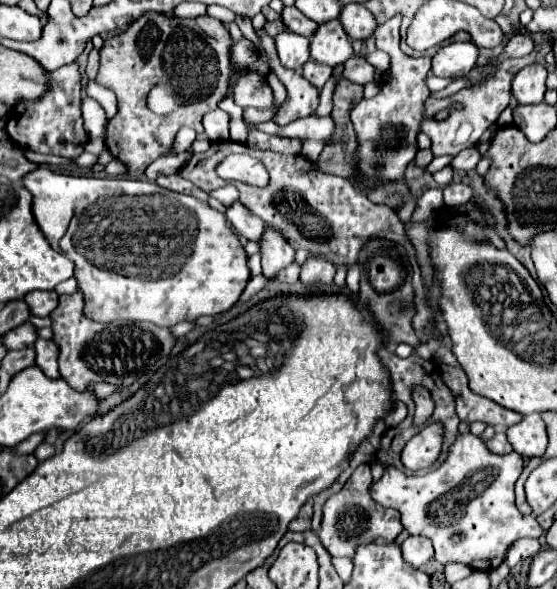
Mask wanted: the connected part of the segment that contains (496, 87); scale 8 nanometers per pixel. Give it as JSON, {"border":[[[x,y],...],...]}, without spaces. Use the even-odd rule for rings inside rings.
{"border":[[[497,71],[497,75],[491,77],[487,83],[475,85],[475,87],[469,87],[469,89],[461,89],[459,93],[455,93],[449,99],[433,99],[433,97],[429,97],[429,101],[425,101],[425,115],[427,115],[427,119],[421,121],[421,131],[425,135],[429,135],[429,139],[431,139],[431,153],[435,157],[439,157],[439,155],[457,155],[459,151],[463,151],[467,147],[475,147],[479,137],[485,133],[485,129],[489,125],[493,125],[497,121],[497,117],[501,115],[501,111],[509,105],[511,77],[513,75],[509,71]],[[455,101],[463,103],[461,111],[451,113],[443,121],[435,121],[433,119],[433,115],[439,109],[443,109],[443,107],[447,107],[449,103],[455,103]]]}

